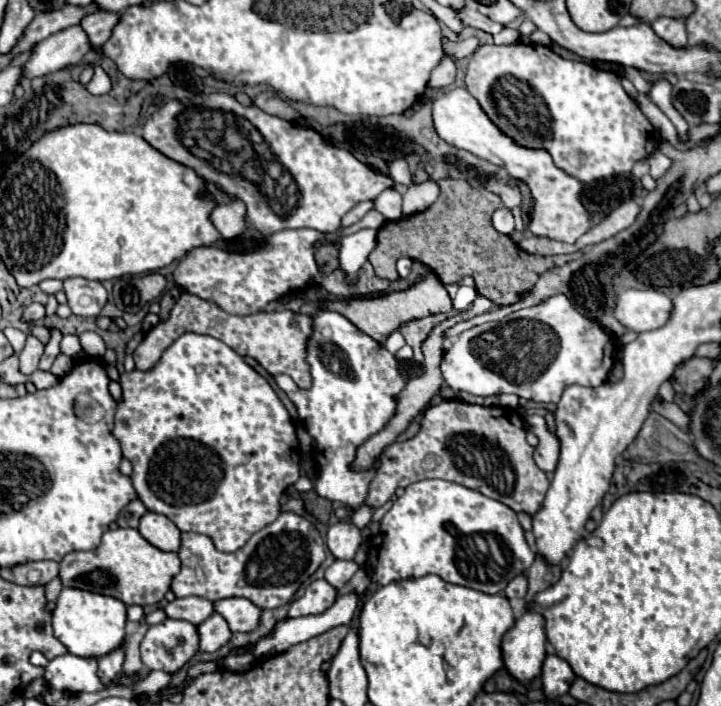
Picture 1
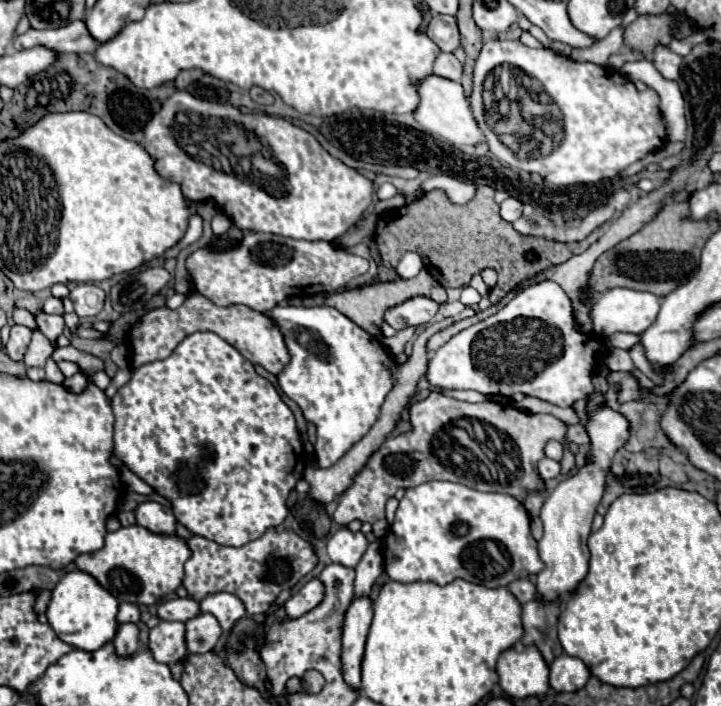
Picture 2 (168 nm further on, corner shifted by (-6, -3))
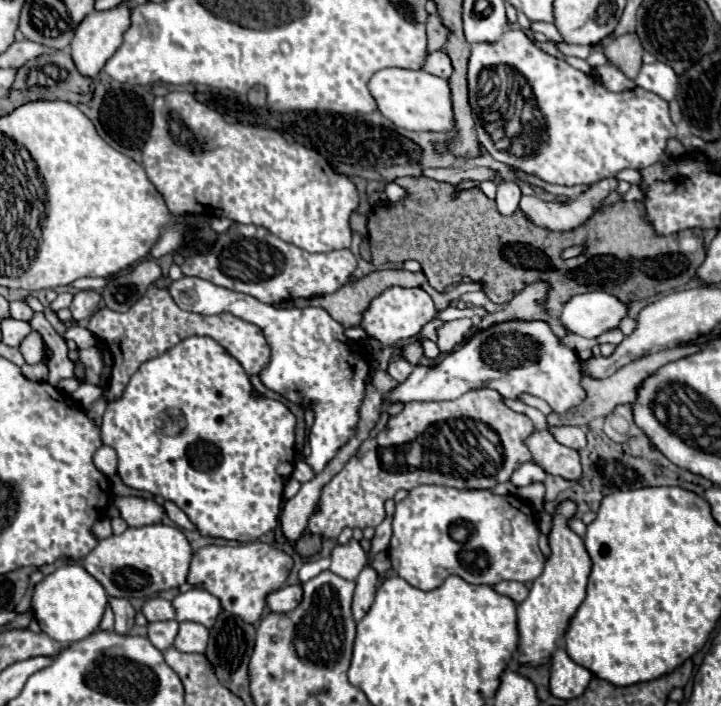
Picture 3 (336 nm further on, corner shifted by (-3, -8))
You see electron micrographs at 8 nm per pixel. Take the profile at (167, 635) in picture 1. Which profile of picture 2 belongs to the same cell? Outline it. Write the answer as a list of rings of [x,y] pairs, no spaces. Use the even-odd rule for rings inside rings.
[[[159,621],[149,635],[149,651],[159,663],[173,665],[187,653],[185,647],[185,623]]]

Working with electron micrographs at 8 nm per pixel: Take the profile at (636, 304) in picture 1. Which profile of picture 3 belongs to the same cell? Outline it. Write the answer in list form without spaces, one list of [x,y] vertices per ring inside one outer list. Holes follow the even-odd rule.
[[[586,292],[568,300],[560,318],[566,330],[584,338],[598,338],[602,332],[618,328],[628,310],[626,302],[608,292]]]

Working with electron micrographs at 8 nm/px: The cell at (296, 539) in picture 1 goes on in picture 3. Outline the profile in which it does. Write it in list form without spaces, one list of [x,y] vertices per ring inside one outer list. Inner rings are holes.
[[[248,542],[238,546],[210,544],[194,552],[188,572],[188,584],[214,594],[222,602],[222,608],[228,610],[230,614],[236,614],[250,624],[256,624],[266,606],[266,596],[282,588],[292,566],[294,560],[286,552],[274,548],[272,544],[264,542]]]

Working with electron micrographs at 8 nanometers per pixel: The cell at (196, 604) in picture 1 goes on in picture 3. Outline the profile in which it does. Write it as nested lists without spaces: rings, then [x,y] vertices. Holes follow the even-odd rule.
[[[150,598],[144,608],[142,608],[144,616],[148,618],[148,622],[158,622],[158,620],[174,620],[176,612],[174,606],[164,600],[164,598]]]

